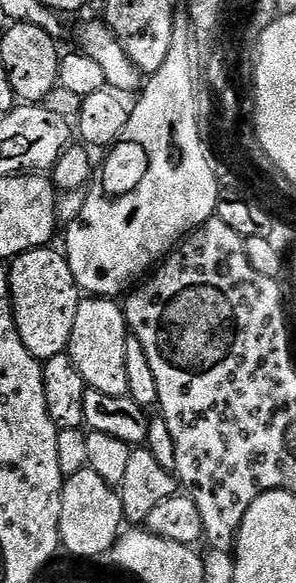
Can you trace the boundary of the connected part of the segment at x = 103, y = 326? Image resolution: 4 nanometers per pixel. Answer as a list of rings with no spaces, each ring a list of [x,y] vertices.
[[[86,297],[81,300],[76,309],[76,317],[72,321],[72,333],[70,334],[70,346],[68,354],[70,360],[76,365],[80,377],[85,381],[87,388],[99,390],[108,397],[129,396],[127,378],[127,354],[125,341],[128,336],[126,326],[126,312],[118,307],[110,297]]]

